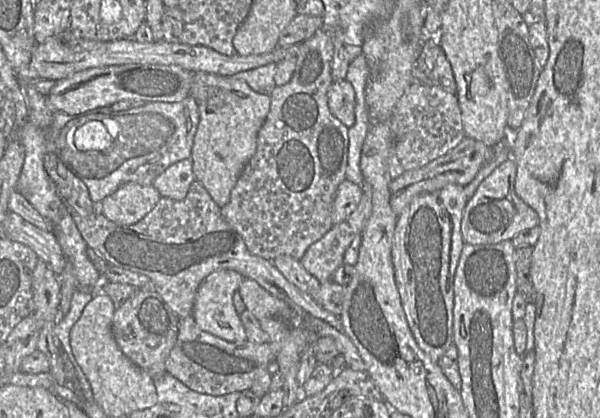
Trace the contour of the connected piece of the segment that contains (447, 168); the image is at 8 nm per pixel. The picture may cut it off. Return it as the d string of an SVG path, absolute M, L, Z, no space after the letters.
M465 137L455 148L426 165L404 172L392 180L389 186L390 206L396 217L402 214L411 201L422 194L432 193L450 184L465 186L491 159L493 148L475 139Z

